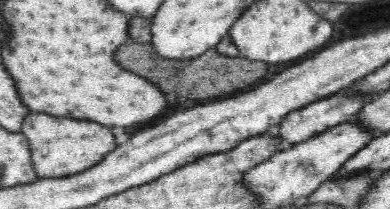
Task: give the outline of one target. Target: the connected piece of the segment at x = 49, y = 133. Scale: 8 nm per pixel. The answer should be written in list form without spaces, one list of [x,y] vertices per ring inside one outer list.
[[[29,114],[21,132],[31,144],[31,156],[39,178],[59,178],[77,174],[101,162],[105,154],[115,150],[115,136],[99,122],[81,122],[69,118],[53,118],[49,114]]]

